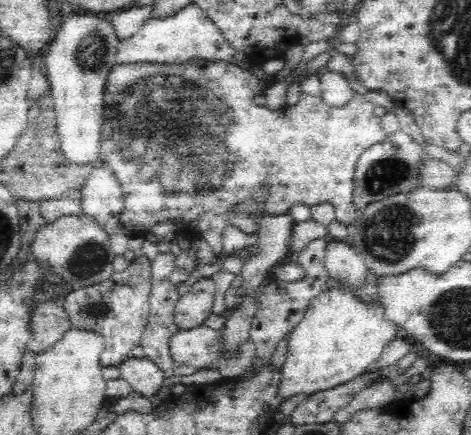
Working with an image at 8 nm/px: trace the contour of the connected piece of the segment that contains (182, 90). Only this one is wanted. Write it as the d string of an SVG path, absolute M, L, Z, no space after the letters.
M199 59L192 60L192 62L188 62L186 65L168 65L158 62L132 62L117 65L110 71L105 84L104 102L106 110L102 126L100 158L103 166L110 169L111 175L120 187L123 196L124 207L118 230L122 230L128 238L144 238L150 232L150 228L154 228L158 224L172 224L172 226L178 228L175 238L183 236L190 240L190 242L201 240L211 248L211 251L216 256L220 257L223 255L222 232L224 232L226 226L239 228L244 234L255 234L256 230L255 222L244 217L232 216L229 212L225 212L225 210L230 206L234 206L238 199L244 198L244 195L251 193L258 185L264 182L270 185L271 192L270 198L266 202L266 209L271 216L277 219L287 218L294 206L304 205L312 207L314 204L318 204L317 202L330 200L336 207L336 218L342 226L347 227L352 223L357 223L359 211L354 202L354 174L356 174L358 160L360 160L360 156L368 148L384 142L387 134L382 130L381 118L374 114L374 104L364 99L362 93L354 91L350 100L346 104L342 104L342 106L326 104L326 100L322 97L322 91L320 91L320 88L322 88L320 78L322 78L324 72L325 70L321 69L305 77L305 80L300 83L300 95L296 104L292 104L292 106L286 104L281 110L272 110L272 108L267 108L266 105L259 106L252 101L256 95L264 93L267 79L261 73L250 72L250 70L244 70L244 68L233 66L230 63L210 63Z

